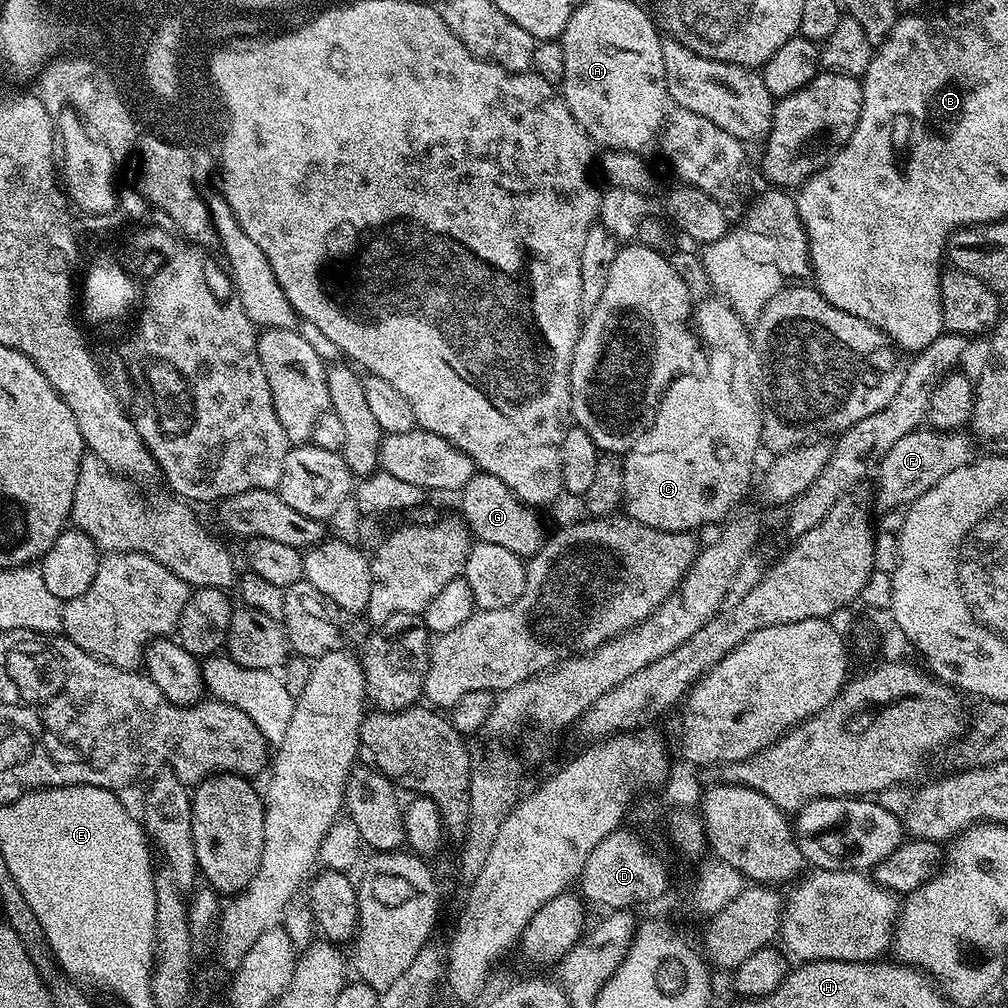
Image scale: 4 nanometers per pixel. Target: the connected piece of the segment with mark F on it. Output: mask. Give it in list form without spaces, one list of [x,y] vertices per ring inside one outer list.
[[[921,426],[906,434],[906,438],[898,438],[898,442],[894,442],[888,453],[878,460],[880,469],[876,472],[877,506],[903,509],[922,494],[926,494],[926,490],[930,490],[942,478],[946,478],[946,474],[973,463],[978,453],[971,439],[973,437],[964,430],[937,432],[931,426]]]

